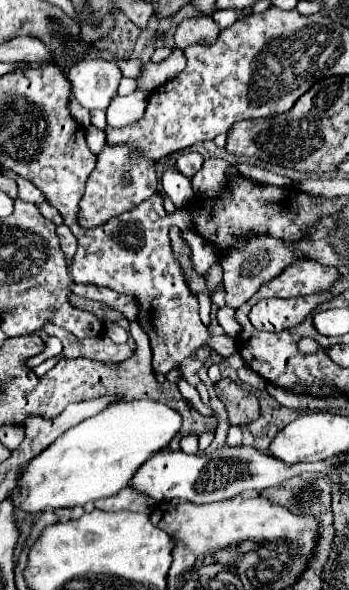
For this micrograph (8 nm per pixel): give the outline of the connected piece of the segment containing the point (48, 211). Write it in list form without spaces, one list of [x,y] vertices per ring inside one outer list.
[[[41,202],[41,204],[37,204],[37,208],[39,208],[39,212],[45,216],[45,218],[49,218],[49,220],[53,220],[57,226],[59,224],[63,224],[63,218],[61,218],[61,214],[51,206],[51,204],[47,204],[47,202]]]

